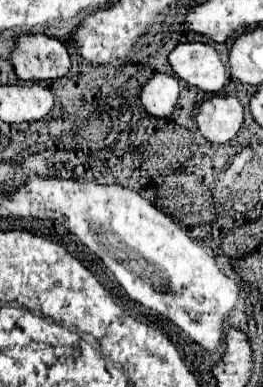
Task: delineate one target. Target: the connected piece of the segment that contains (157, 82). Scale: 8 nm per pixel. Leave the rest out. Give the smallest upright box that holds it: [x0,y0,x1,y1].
[141,73,179,117]

